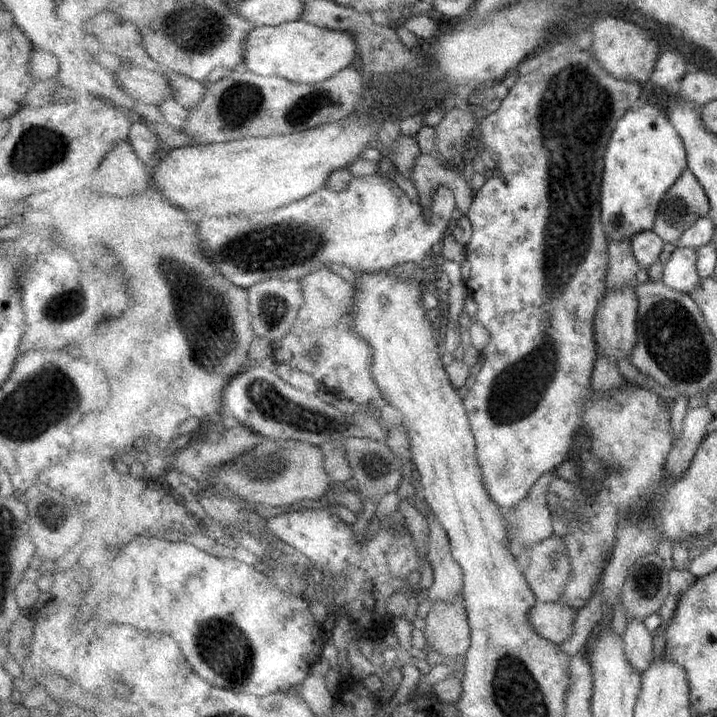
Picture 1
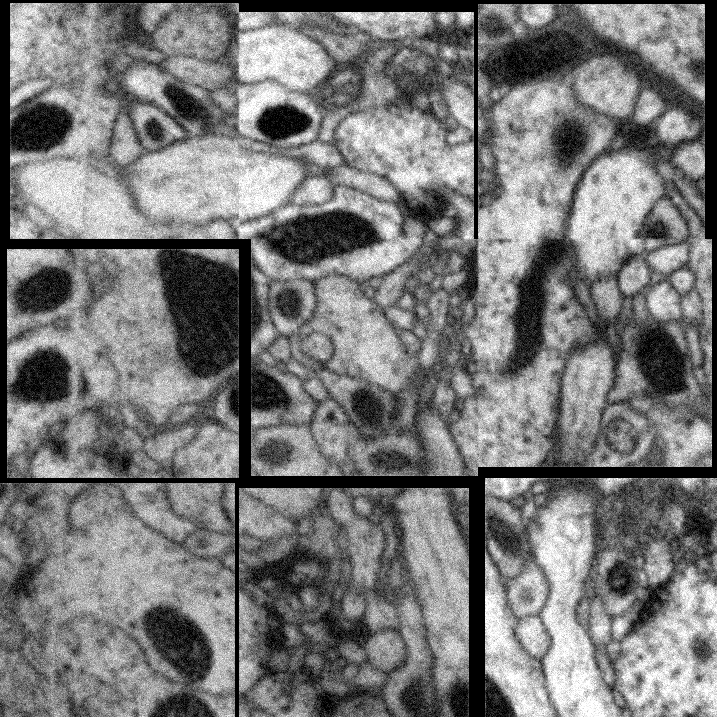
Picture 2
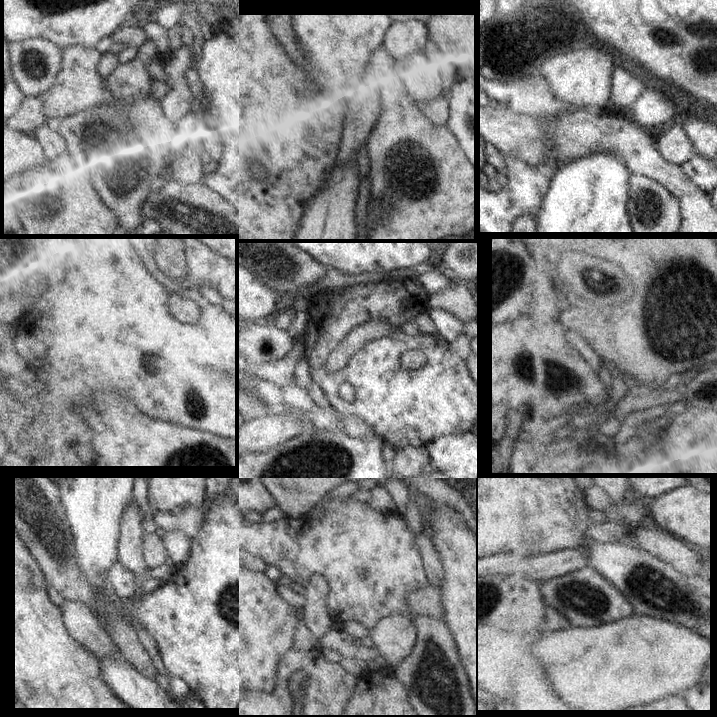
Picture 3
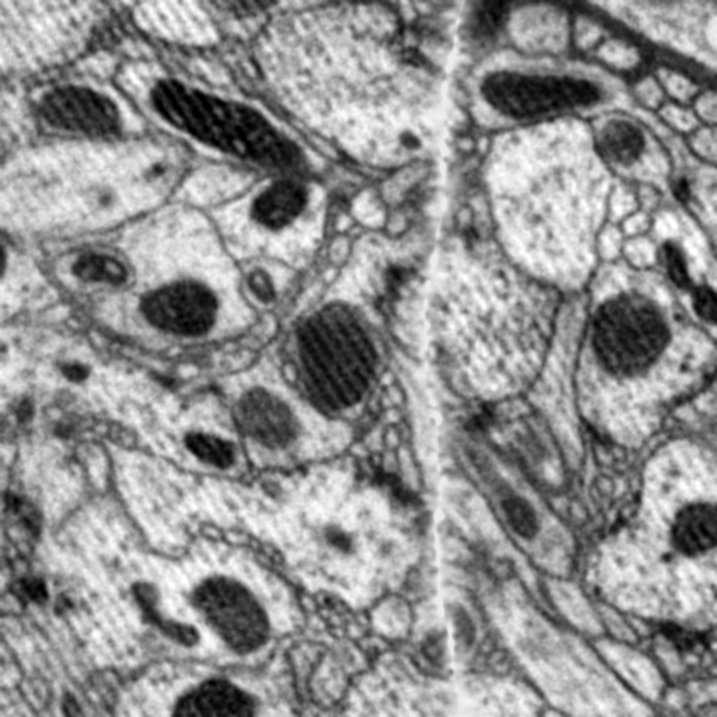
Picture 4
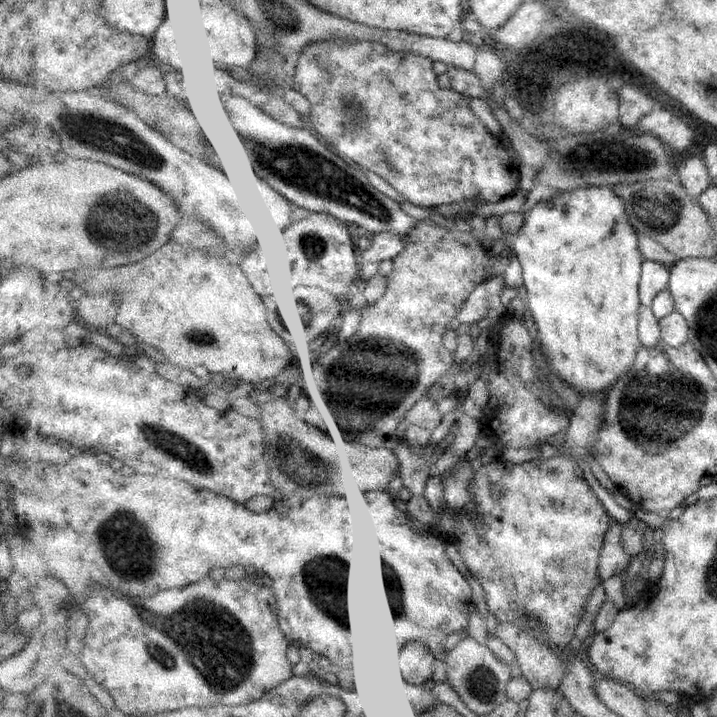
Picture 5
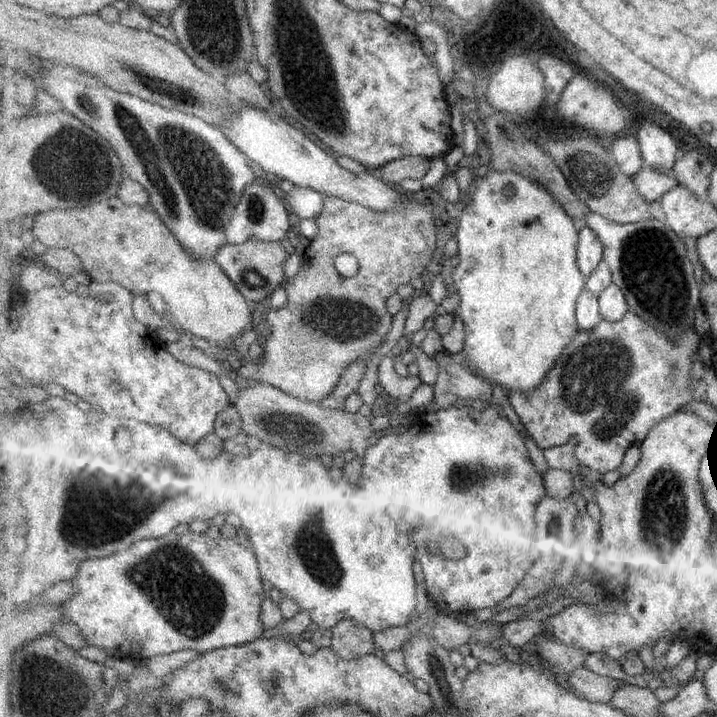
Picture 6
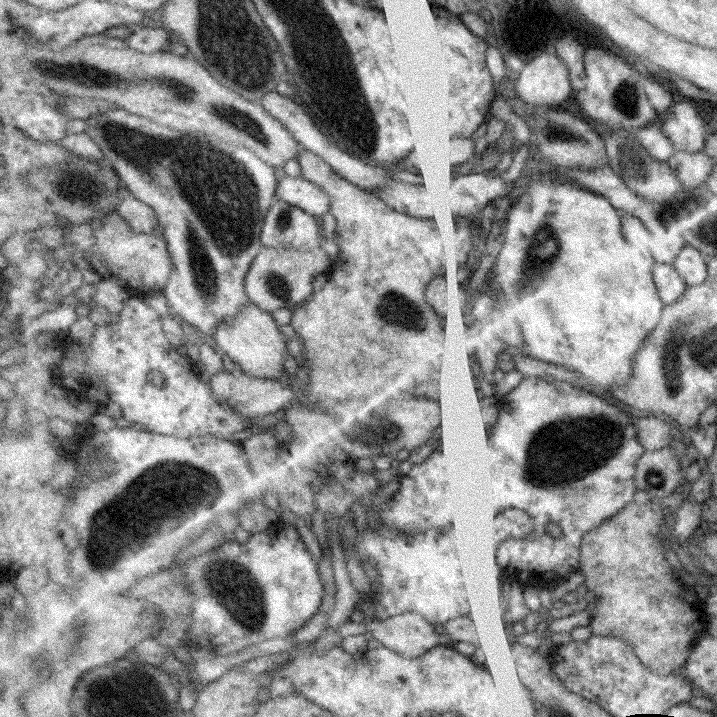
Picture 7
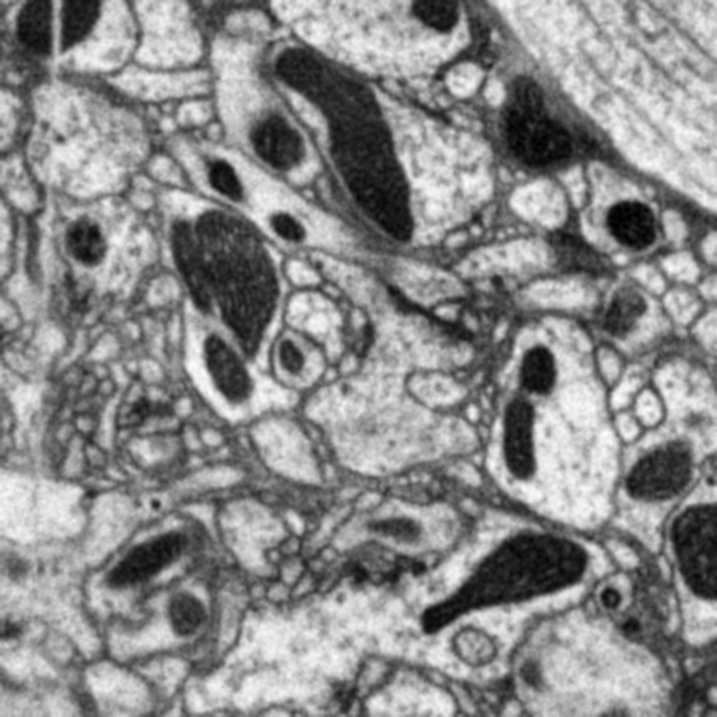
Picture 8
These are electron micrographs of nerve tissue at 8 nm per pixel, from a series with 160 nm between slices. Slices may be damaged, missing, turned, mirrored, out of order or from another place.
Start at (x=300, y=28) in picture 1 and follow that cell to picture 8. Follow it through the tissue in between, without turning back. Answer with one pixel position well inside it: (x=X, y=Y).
(x=170, y=41)

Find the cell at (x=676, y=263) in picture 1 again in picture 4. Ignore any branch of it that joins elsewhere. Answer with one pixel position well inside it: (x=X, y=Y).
(x=643, y=251)

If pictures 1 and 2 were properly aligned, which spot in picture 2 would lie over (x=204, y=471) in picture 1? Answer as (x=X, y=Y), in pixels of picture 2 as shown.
(x=180, y=462)

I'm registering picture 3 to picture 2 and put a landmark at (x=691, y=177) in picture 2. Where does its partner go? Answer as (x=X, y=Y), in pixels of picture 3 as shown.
(x=675, y=145)

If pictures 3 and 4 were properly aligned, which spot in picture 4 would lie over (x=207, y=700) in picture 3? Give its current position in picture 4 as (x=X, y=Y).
(x=665, y=640)

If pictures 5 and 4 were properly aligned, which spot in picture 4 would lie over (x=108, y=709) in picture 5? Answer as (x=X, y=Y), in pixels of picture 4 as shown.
(x=118, y=687)

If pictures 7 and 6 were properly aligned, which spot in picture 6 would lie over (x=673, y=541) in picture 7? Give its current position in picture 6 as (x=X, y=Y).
(x=599, y=581)

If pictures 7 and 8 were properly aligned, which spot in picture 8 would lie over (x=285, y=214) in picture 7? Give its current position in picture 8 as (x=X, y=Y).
(x=303, y=293)

